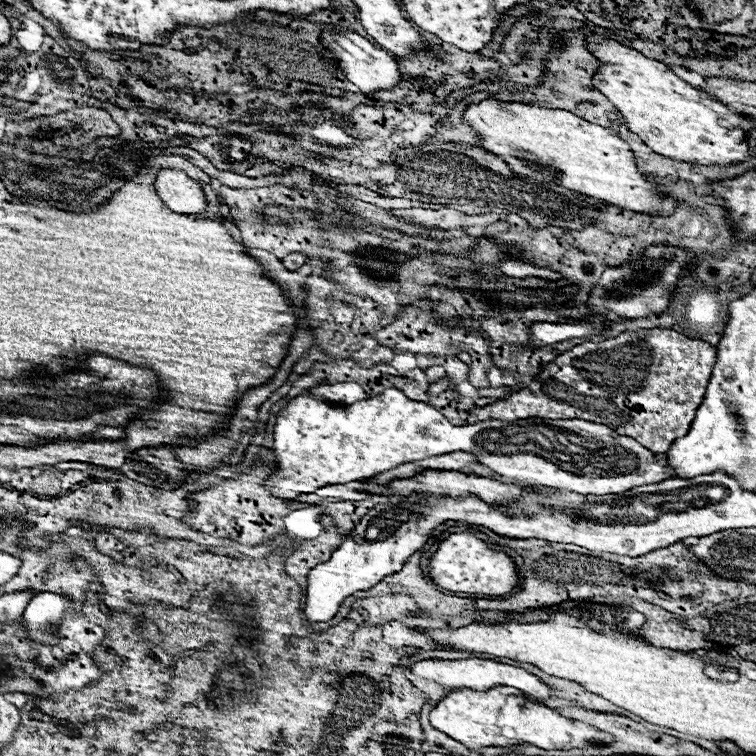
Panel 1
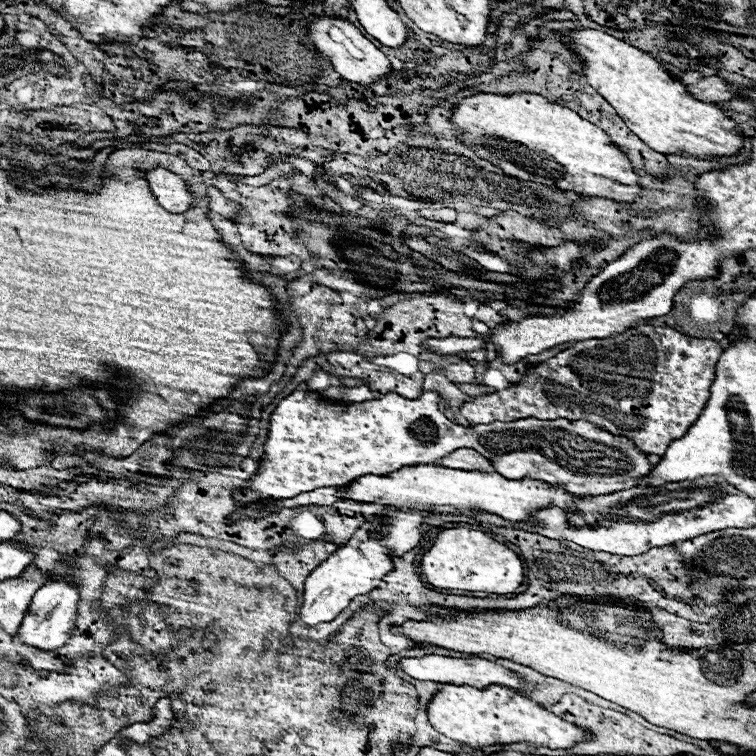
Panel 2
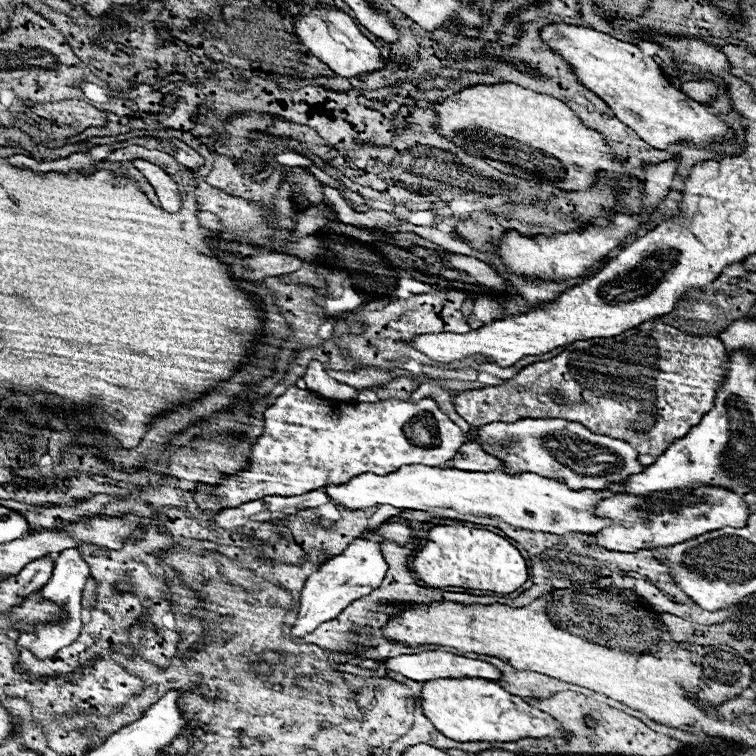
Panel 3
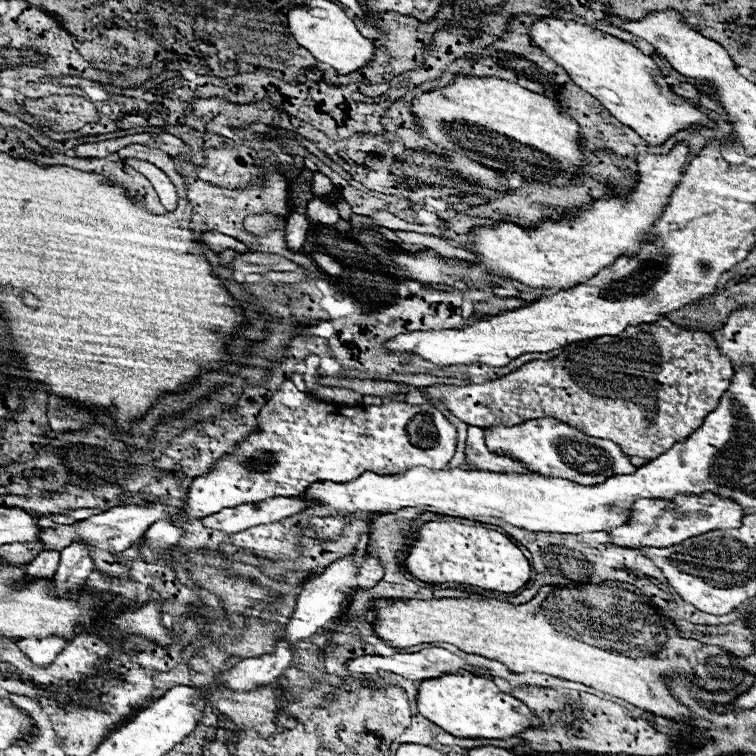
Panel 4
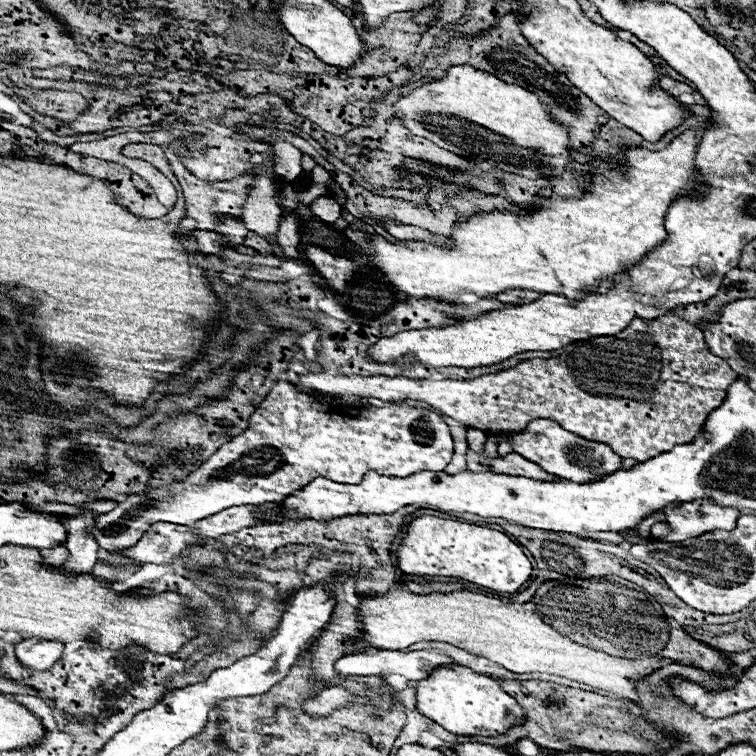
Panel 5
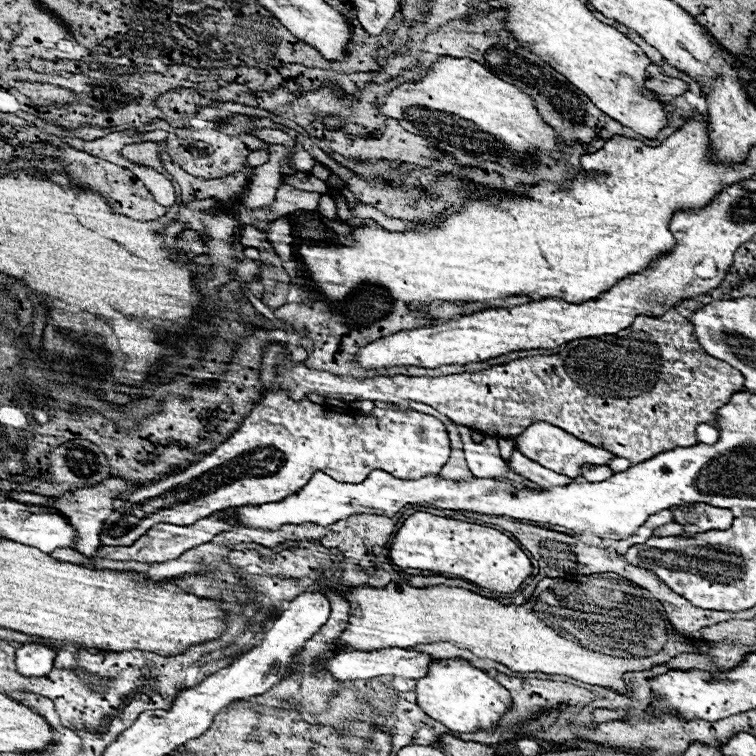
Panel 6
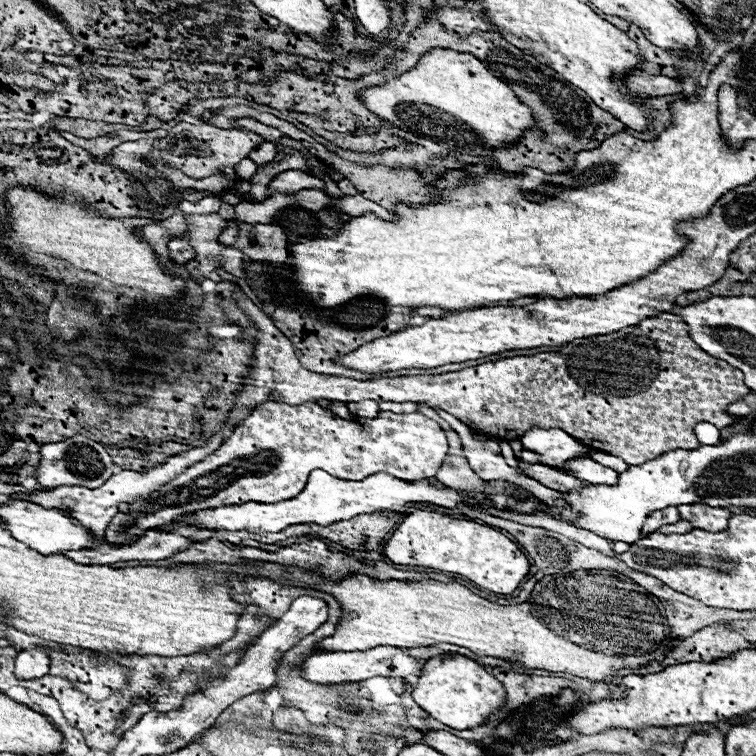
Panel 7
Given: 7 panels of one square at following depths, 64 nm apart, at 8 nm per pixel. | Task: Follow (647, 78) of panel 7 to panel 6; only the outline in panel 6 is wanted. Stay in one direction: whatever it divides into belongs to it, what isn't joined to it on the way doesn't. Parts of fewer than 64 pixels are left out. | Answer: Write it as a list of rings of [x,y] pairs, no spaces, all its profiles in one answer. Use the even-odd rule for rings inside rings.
[[[656,76],[656,78],[648,78],[646,80],[648,88],[652,88],[652,92],[658,92],[660,96],[666,96],[666,98],[674,98],[674,96],[680,96],[688,90],[688,84],[678,80],[678,78],[670,78],[670,76]]]

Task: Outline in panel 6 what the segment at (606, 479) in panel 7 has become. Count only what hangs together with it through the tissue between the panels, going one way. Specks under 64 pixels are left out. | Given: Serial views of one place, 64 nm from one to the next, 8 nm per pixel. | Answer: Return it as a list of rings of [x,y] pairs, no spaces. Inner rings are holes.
[[[582,466],[582,478],[586,482],[602,482],[604,478],[610,478],[612,470],[608,466]]]

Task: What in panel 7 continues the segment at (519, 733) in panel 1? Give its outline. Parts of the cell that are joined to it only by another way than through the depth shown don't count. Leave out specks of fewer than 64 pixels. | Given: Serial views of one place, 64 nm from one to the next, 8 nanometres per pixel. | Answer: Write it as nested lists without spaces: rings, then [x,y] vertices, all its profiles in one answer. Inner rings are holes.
[[[458,654],[430,658],[422,668],[422,676],[416,682],[412,696],[422,710],[454,730],[480,726],[506,704],[504,686],[490,676],[484,666]]]

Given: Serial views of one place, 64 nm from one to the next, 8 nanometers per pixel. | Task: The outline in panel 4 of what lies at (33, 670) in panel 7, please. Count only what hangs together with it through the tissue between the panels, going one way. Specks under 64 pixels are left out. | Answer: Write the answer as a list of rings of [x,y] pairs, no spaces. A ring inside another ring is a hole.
[[[28,636],[28,638],[20,638],[18,642],[18,648],[38,666],[48,666],[56,654],[60,654],[60,650],[64,650],[64,646],[70,644],[70,640],[64,640],[64,638],[34,638],[34,636]]]

